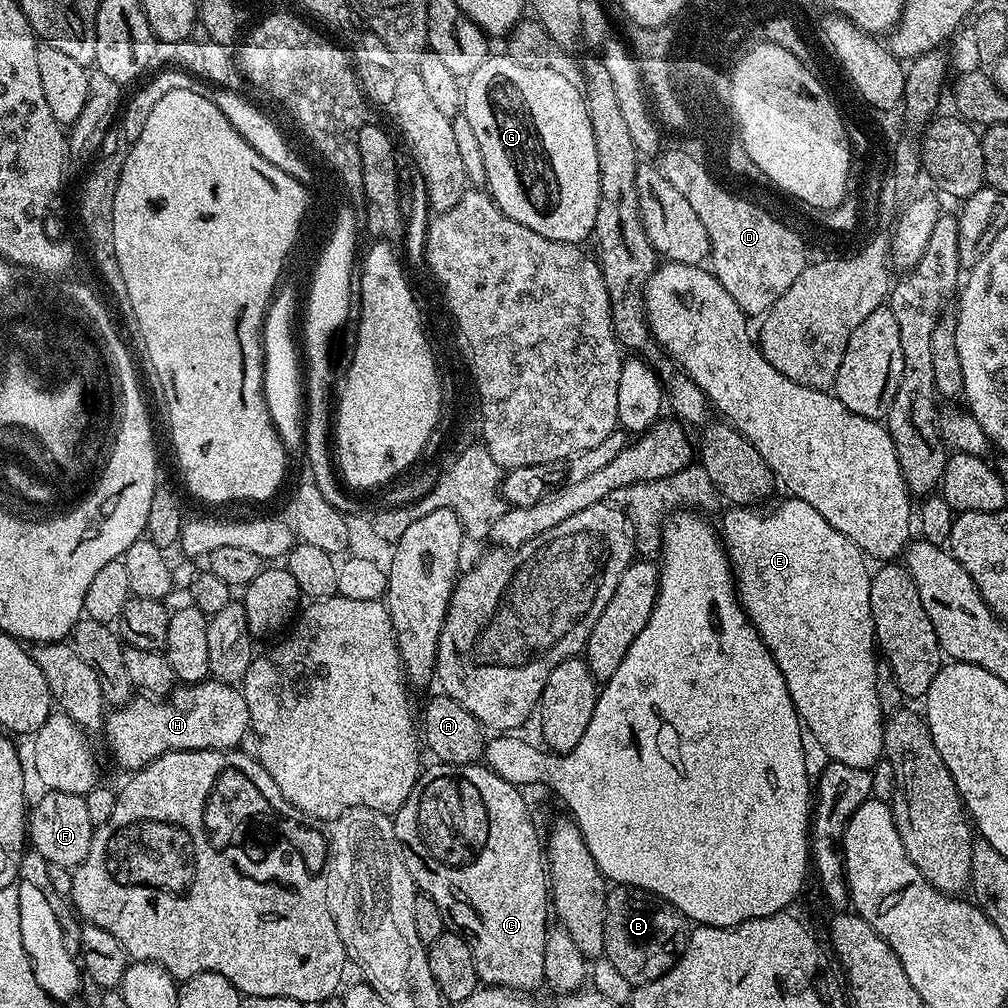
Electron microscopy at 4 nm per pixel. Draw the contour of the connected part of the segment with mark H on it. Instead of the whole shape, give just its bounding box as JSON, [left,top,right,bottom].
[102,679,250,770]

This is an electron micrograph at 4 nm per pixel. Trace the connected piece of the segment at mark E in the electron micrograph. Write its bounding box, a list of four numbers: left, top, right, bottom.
[722,498,885,770]

